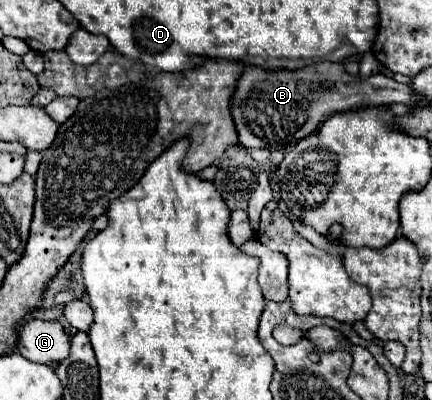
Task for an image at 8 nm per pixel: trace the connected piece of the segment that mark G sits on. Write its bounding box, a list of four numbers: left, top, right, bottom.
[17,319,69,365]

